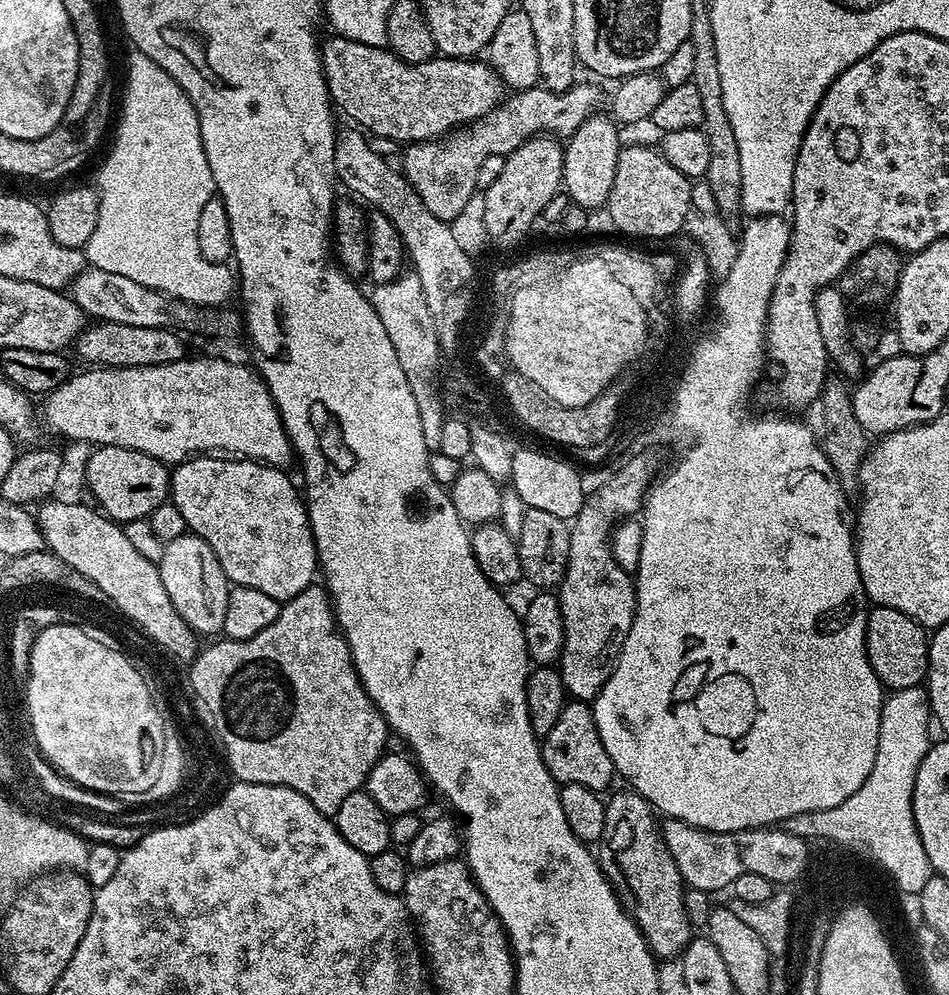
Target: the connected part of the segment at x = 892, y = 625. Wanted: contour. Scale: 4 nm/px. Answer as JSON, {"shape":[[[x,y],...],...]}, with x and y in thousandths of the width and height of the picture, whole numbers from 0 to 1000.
{"shape":[[[920,610],[913,625],[913,657],[933,692],[968,691],[978,678],[979,636],[950,613]]]}

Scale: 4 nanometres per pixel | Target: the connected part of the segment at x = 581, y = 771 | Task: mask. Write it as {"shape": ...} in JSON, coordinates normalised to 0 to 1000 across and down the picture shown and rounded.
{"shape":[[[600,706],[594,709],[584,734],[580,734],[580,738],[572,741],[571,755],[580,778],[591,790],[617,790],[622,794],[635,797],[636,791],[647,781],[643,758],[639,758],[639,750],[634,750],[634,738],[630,738],[626,718],[619,707]]]}

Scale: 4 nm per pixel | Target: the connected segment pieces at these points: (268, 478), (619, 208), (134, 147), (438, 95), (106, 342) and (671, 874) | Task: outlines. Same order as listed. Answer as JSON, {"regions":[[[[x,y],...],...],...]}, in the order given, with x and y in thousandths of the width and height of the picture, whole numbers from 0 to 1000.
{"regions":[[[[212,456],[200,462],[193,462],[191,466],[184,467],[179,474],[179,504],[194,520],[197,534],[203,539],[213,541],[213,545],[217,545],[217,549],[221,549],[221,553],[226,553],[226,561],[230,561],[230,565],[241,584],[246,588],[254,587],[255,589],[263,589],[268,593],[276,593],[276,597],[285,597],[285,601],[296,605],[318,597],[318,593],[326,591],[335,579],[333,546],[325,524],[325,509],[314,486],[312,490],[311,484],[301,475],[299,470],[288,470],[287,467],[272,462],[233,460],[228,456]]],[[[666,145],[654,148],[651,155],[651,171],[647,171],[647,187],[643,187],[639,214],[645,220],[645,225],[653,233],[662,237],[684,237],[687,241],[695,241],[699,237],[711,238],[723,223],[725,213],[730,212],[729,205],[730,182],[726,181],[695,154],[694,148],[682,149],[679,145]]],[[[145,51],[138,55],[126,126],[122,129],[118,150],[99,182],[99,188],[105,194],[103,227],[99,227],[99,235],[89,244],[86,252],[92,264],[103,271],[129,275],[129,279],[138,279],[149,287],[193,302],[199,308],[231,311],[236,308],[231,306],[247,297],[247,273],[239,264],[219,262],[209,249],[209,219],[228,192],[221,163],[217,163],[217,151],[213,151],[209,115],[188,82],[183,82],[166,62]]],[[[347,35],[346,41],[337,44],[337,57],[341,77],[350,104],[358,109],[385,134],[393,133],[405,141],[423,141],[423,146],[444,145],[446,141],[459,141],[471,137],[478,129],[498,125],[504,119],[516,115],[533,96],[533,85],[518,65],[506,58],[477,58],[458,55],[454,60],[429,64],[424,62],[408,47],[386,46],[364,36]]],[[[98,325],[90,329],[78,347],[90,367],[112,370],[136,370],[137,368],[171,368],[195,361],[191,335],[179,330],[162,328],[129,328],[128,326]]],[[[665,794],[653,796],[650,800],[642,799],[636,813],[639,814],[639,834],[630,846],[630,863],[636,881],[645,888],[653,909],[666,920],[667,927],[681,943],[683,953],[692,966],[700,967],[700,965],[708,964],[711,966],[730,945],[731,934],[729,928],[723,923],[723,911],[721,910],[723,889],[719,878],[714,878],[714,870],[702,850],[693,824],[691,828],[692,817],[683,805]]]]}

